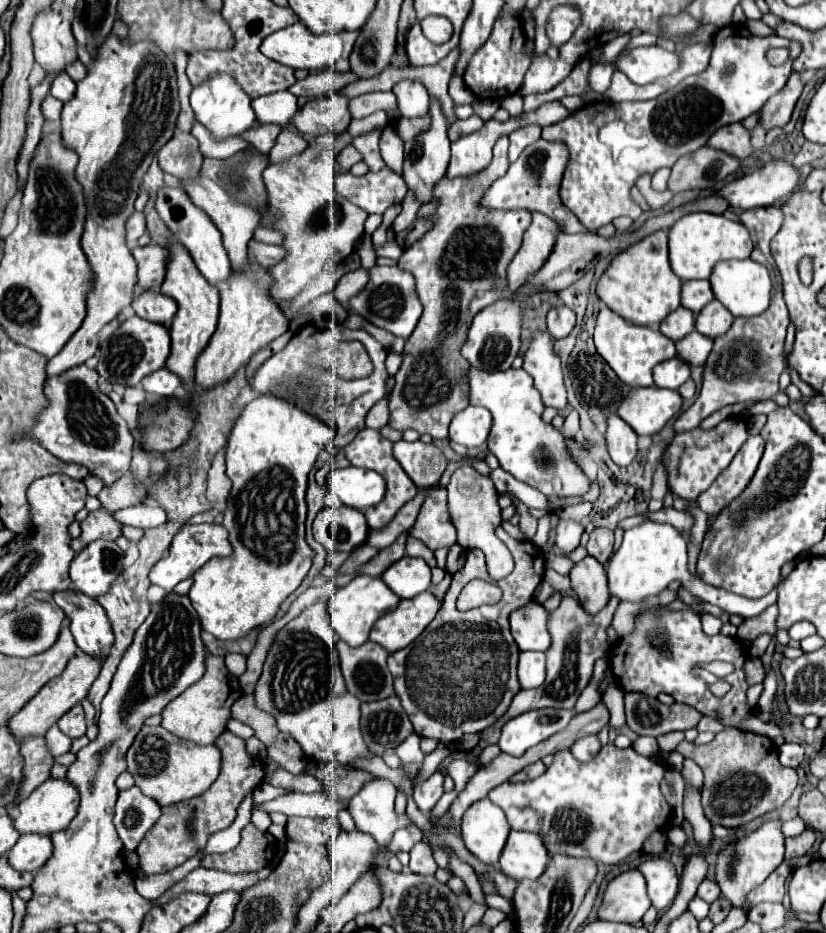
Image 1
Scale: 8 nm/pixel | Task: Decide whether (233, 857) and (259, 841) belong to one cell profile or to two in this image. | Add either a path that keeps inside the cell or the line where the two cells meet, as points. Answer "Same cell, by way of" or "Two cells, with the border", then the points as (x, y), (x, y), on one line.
Same cell, by way of (247, 854)

